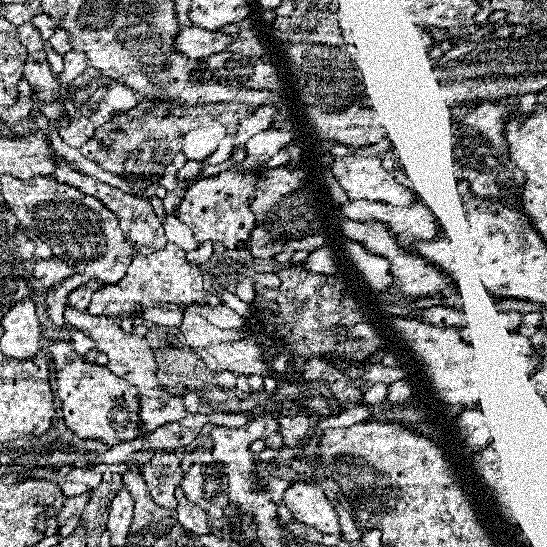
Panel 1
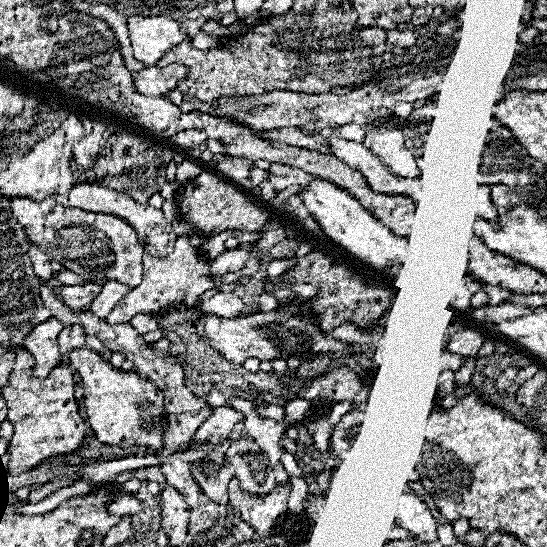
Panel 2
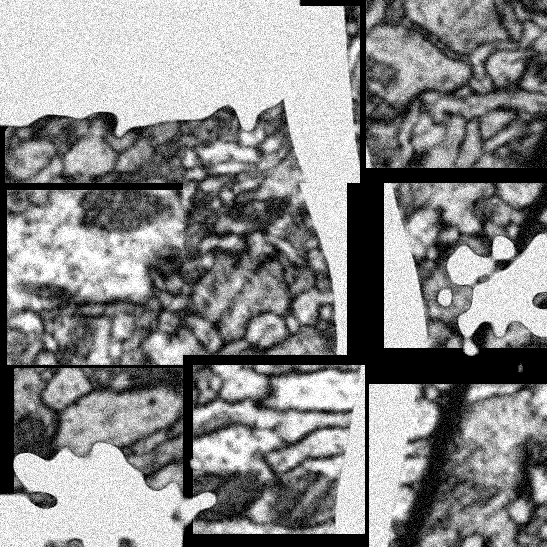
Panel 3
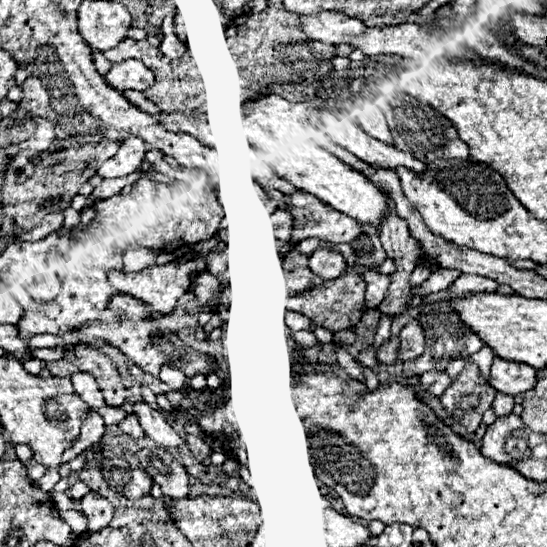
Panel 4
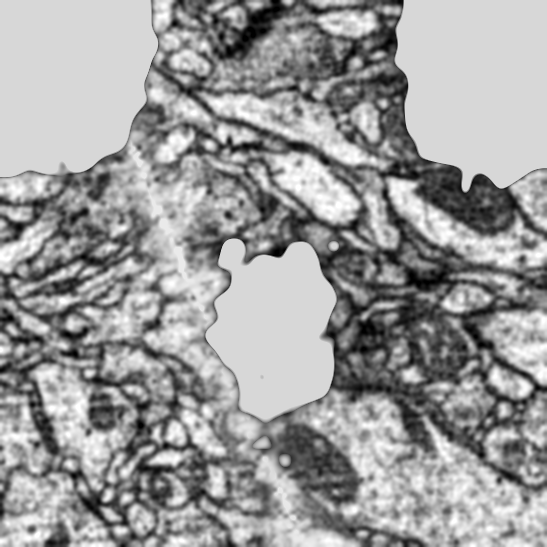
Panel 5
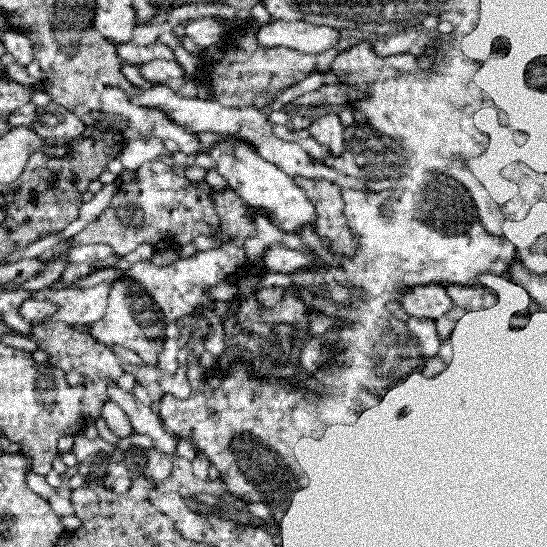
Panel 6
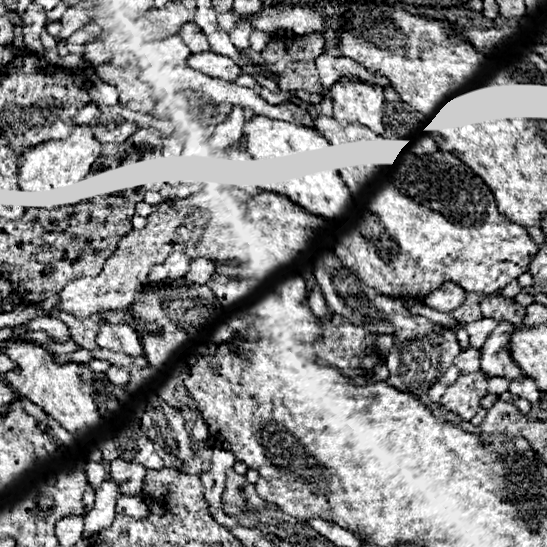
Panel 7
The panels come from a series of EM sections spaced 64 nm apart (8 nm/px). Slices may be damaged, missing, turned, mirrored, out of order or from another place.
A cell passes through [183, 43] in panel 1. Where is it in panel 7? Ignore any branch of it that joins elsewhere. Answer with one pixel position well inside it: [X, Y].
[210, 64]

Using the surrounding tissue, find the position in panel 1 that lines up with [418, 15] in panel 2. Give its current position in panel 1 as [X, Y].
[480, 12]

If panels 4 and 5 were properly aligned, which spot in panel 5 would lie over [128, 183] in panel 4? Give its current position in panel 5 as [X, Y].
[181, 169]

